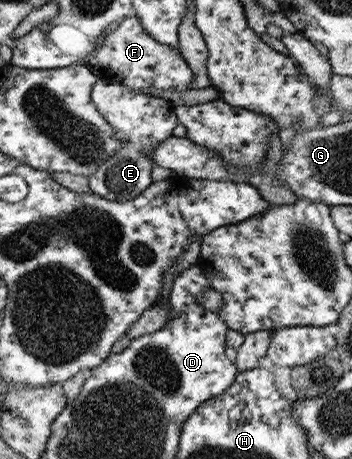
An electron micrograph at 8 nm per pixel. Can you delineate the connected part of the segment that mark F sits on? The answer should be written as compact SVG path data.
M137 16L124 19L107 34L101 48L90 55L85 62L97 75L98 81L129 87L134 92L149 94L150 89L176 89L186 91L193 81L193 71L183 59L181 49L159 43L143 27Z

